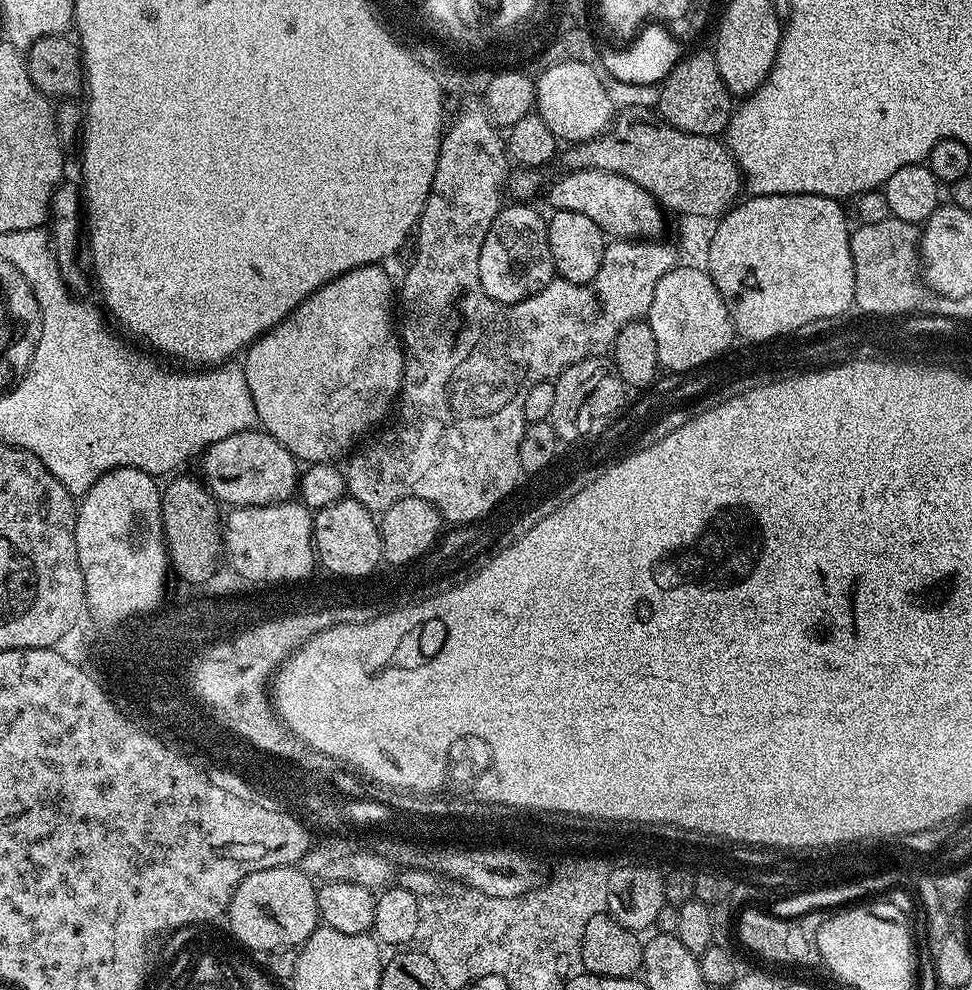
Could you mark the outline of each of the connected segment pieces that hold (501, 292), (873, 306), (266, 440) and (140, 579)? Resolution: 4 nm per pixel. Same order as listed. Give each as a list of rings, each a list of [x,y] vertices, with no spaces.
[[[531,203],[510,204],[501,207],[478,254],[478,278],[482,278],[482,290],[499,304],[517,304],[537,296],[556,276],[550,254],[547,219],[543,215],[540,217],[531,208]]]
[[[891,215],[882,222],[860,224],[851,229],[850,258],[854,262],[855,307],[869,317],[895,318],[907,308],[916,308],[924,300],[926,285],[920,263],[921,229]]]
[[[256,428],[212,444],[200,459],[200,476],[209,492],[219,503],[232,508],[277,504],[291,499],[299,487],[300,470],[295,457],[274,437]]]
[[[115,468],[102,474],[85,494],[78,538],[96,616],[121,620],[156,604],[160,580],[164,580],[164,548],[160,548],[160,516],[156,516],[161,491],[149,472]]]

